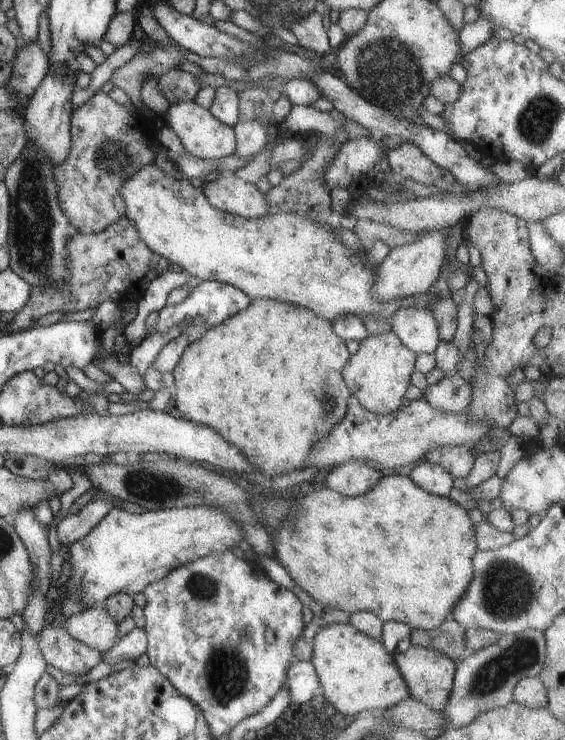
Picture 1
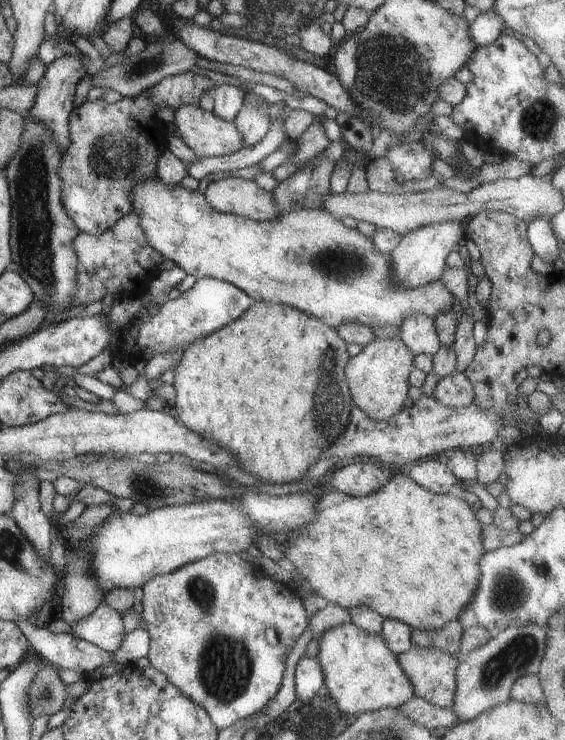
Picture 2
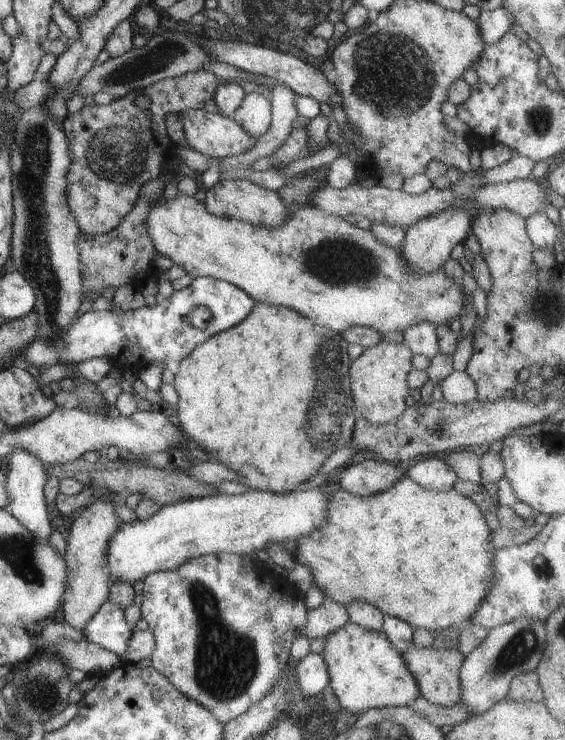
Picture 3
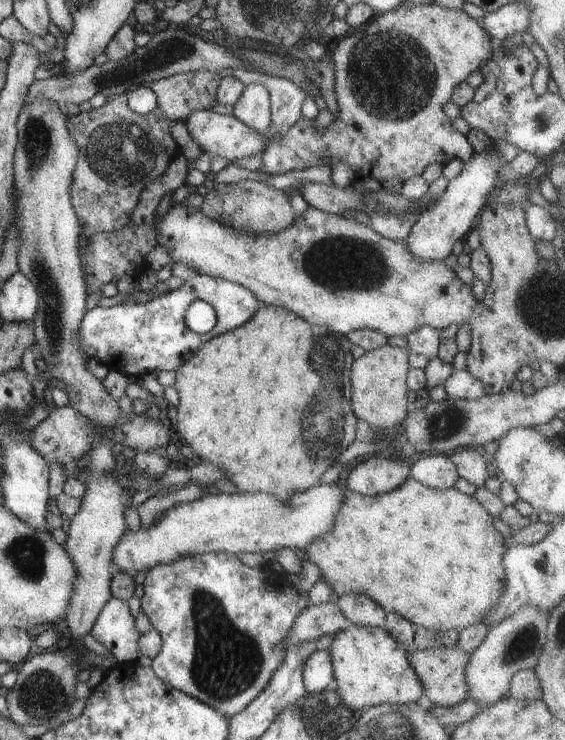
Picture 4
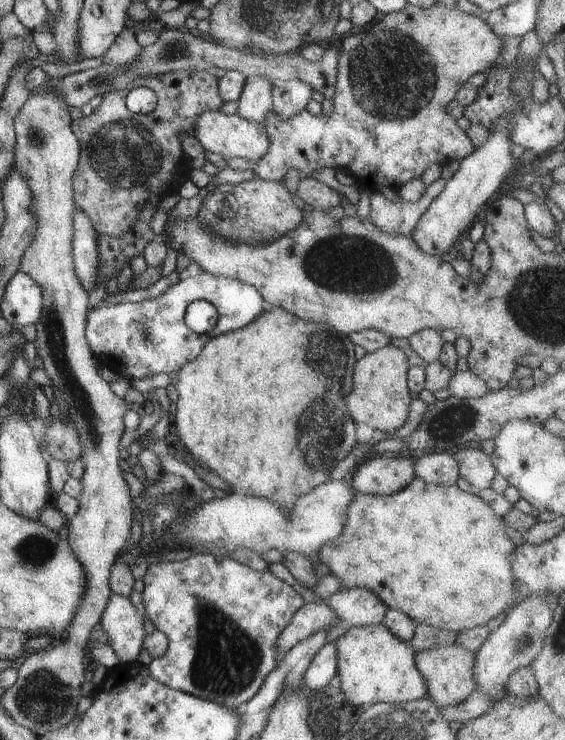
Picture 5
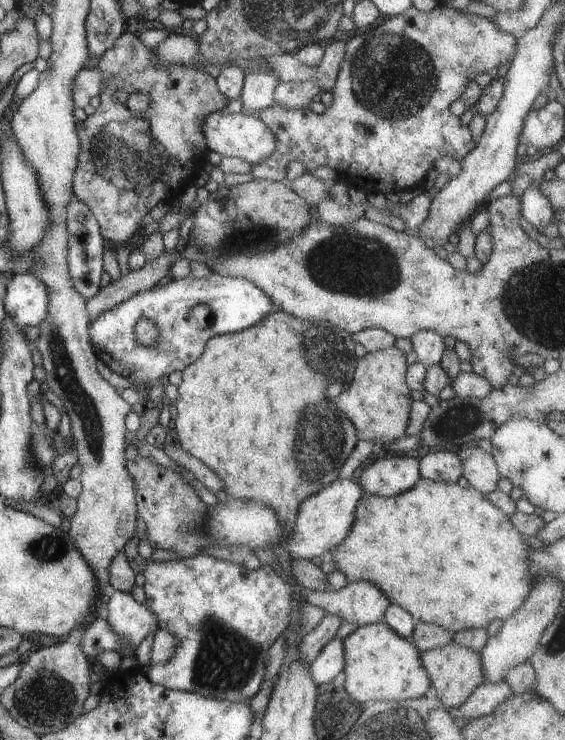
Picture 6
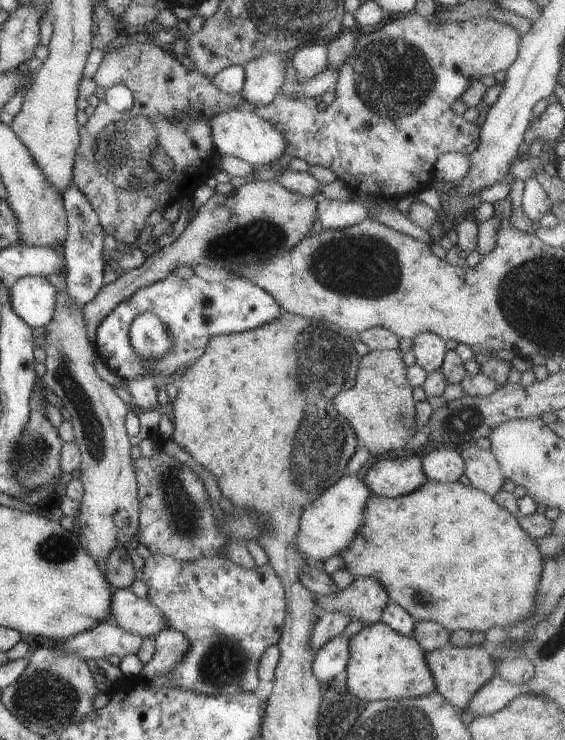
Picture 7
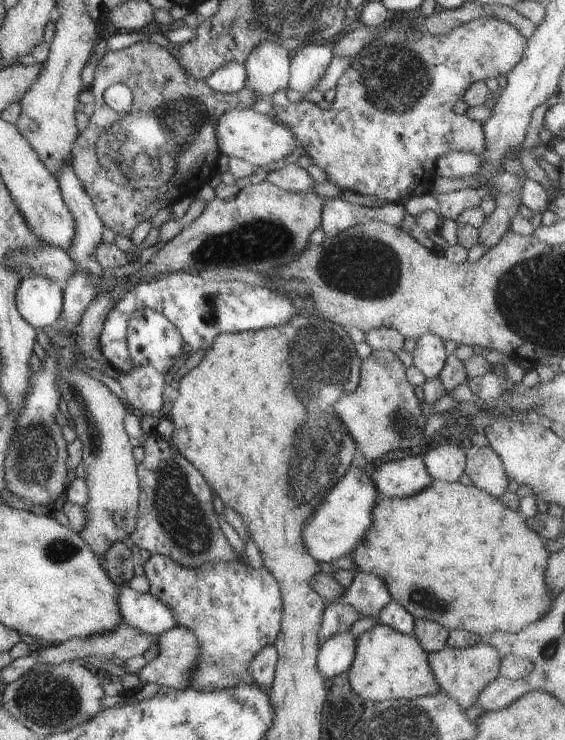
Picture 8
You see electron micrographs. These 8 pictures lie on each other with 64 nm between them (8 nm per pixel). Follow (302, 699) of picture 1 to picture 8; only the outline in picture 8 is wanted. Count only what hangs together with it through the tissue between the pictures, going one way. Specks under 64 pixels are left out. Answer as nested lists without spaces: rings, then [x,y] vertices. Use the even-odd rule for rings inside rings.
[[[343,630],[343,632],[329,636],[318,648],[315,662],[317,672],[323,678],[331,679],[333,676],[348,670],[351,666],[351,660],[355,656],[355,642],[357,642],[357,636],[351,634],[349,630]]]

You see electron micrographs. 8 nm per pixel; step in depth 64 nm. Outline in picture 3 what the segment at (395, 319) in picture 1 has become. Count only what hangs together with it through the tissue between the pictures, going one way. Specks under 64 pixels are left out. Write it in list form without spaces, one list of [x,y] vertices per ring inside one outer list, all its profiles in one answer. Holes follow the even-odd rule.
[[[429,322],[411,324],[402,333],[402,342],[412,355],[424,355],[431,359],[439,353],[435,328]]]

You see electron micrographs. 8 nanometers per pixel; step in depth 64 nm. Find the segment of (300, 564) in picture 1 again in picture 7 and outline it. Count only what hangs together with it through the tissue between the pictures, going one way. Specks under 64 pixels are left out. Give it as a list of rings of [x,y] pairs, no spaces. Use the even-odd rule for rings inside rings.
[[[414,455],[411,458],[397,458],[393,460],[377,460],[367,474],[363,476],[365,484],[369,486],[372,495],[365,502],[363,510],[363,524],[355,532],[353,540],[347,544],[345,550],[339,552],[341,560],[344,562],[344,570],[353,577],[363,576],[377,580],[385,588],[389,596],[390,603],[399,604],[414,621],[432,621],[450,634],[452,631],[462,629],[469,632],[485,634],[487,630],[495,626],[508,629],[515,624],[525,620],[527,616],[533,614],[533,600],[537,594],[537,584],[541,578],[544,560],[535,544],[535,538],[531,538],[517,522],[517,515],[507,512],[493,501],[491,496],[472,488],[471,486],[462,486],[459,482],[443,483],[434,482],[427,479],[423,470],[421,470],[421,456]]]

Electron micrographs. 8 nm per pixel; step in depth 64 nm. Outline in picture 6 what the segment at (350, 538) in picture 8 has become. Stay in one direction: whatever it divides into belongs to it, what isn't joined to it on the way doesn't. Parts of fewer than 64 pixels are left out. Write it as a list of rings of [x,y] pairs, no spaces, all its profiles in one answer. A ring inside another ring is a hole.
[[[338,479],[321,488],[319,492],[311,494],[299,504],[295,528],[289,534],[284,533],[273,514],[271,508],[249,502],[249,500],[235,500],[227,498],[223,503],[208,508],[210,520],[205,524],[207,536],[211,536],[219,546],[239,546],[243,544],[251,551],[255,548],[268,548],[271,544],[281,546],[295,558],[310,560],[315,557],[324,558],[331,548],[339,545],[339,542],[347,536],[353,520],[355,520],[355,506],[365,496],[361,486],[351,480]]]

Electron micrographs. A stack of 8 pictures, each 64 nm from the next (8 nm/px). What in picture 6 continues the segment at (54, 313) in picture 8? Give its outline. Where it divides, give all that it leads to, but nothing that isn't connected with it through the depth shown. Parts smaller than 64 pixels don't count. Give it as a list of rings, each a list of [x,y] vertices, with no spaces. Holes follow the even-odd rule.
[[[28,272],[15,274],[6,284],[4,313],[19,326],[37,326],[47,314],[47,300],[49,294],[45,282]]]

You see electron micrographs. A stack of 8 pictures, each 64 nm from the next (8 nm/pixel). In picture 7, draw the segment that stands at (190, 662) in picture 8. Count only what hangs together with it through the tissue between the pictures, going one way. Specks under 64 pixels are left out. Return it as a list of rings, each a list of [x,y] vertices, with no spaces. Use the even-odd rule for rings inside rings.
[[[164,628],[155,634],[155,652],[149,662],[143,664],[137,679],[149,683],[157,674],[167,674],[187,652],[189,640],[173,628]]]

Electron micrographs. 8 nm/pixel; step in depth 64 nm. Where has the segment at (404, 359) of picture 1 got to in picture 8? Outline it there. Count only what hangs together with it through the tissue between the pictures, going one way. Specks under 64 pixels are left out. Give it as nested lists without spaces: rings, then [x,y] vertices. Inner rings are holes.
[[[372,350],[361,362],[355,390],[343,394],[333,404],[333,410],[356,446],[356,452],[363,456],[366,463],[381,458],[387,452],[408,449],[418,442],[426,441],[425,415],[421,412],[414,388],[406,380],[405,370],[395,353]]]

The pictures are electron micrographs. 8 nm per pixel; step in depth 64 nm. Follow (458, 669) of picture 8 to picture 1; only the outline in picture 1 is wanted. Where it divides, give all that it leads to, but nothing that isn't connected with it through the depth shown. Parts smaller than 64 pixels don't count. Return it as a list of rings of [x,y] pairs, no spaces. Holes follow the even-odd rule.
[[[422,647],[407,648],[403,653],[395,654],[393,661],[409,690],[409,697],[423,702],[431,710],[442,711],[449,700],[452,690],[456,662],[441,652]]]

